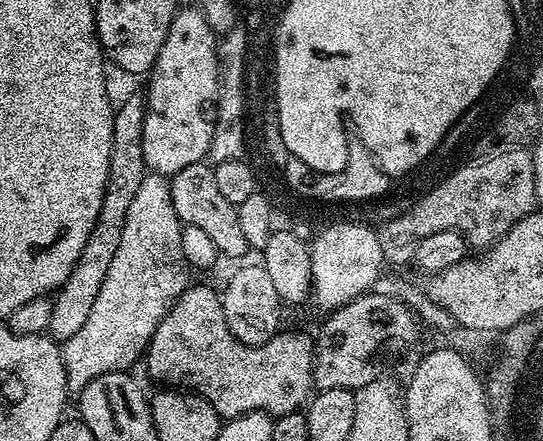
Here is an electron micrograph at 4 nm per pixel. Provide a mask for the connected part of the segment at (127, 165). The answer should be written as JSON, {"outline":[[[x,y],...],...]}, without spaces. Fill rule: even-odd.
{"outline":[[[132,94],[124,103],[114,110],[114,140],[110,152],[110,172],[106,192],[102,196],[102,212],[98,212],[98,220],[90,232],[90,240],[86,240],[86,248],[82,248],[82,256],[78,264],[70,272],[70,276],[59,290],[55,291],[52,303],[52,316],[48,330],[51,337],[63,343],[74,332],[82,329],[90,311],[94,308],[94,299],[102,292],[102,280],[106,280],[106,271],[114,260],[114,252],[118,252],[118,244],[122,240],[122,228],[126,228],[126,212],[130,212],[130,204],[138,192],[145,174],[149,173],[146,156],[142,154],[142,130],[148,115],[148,103],[143,97]]]}

